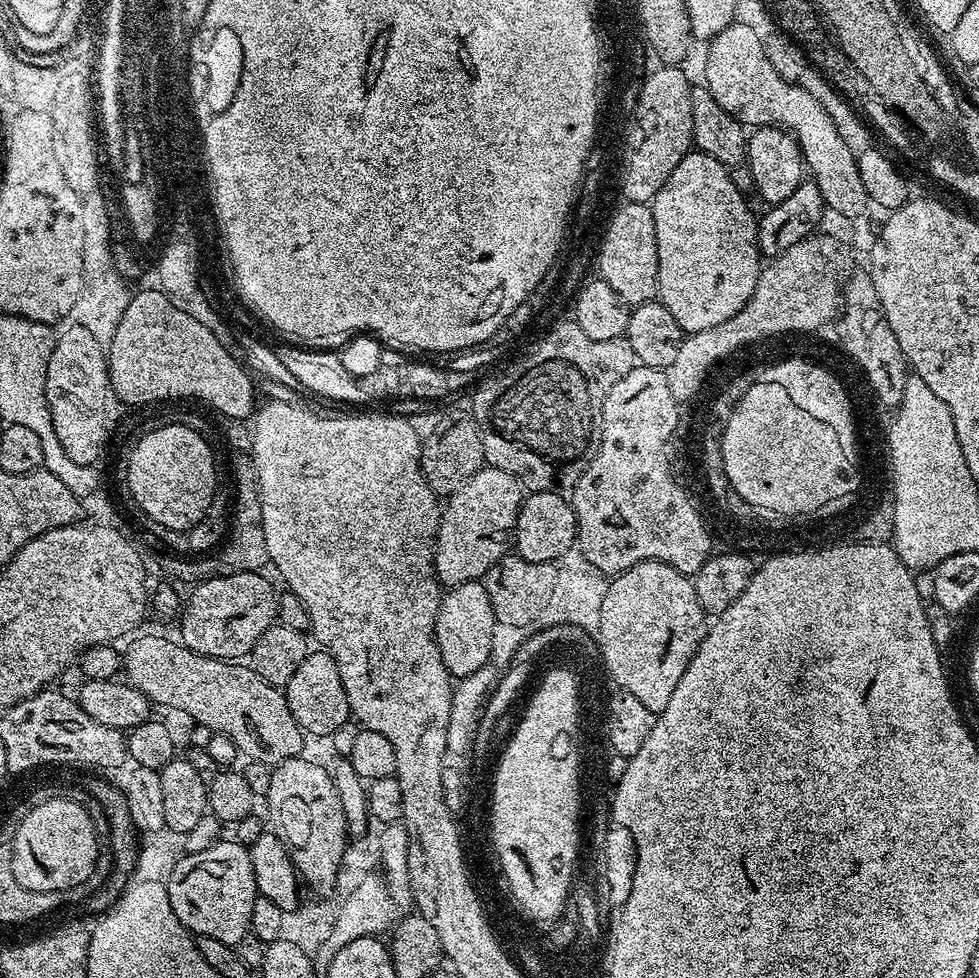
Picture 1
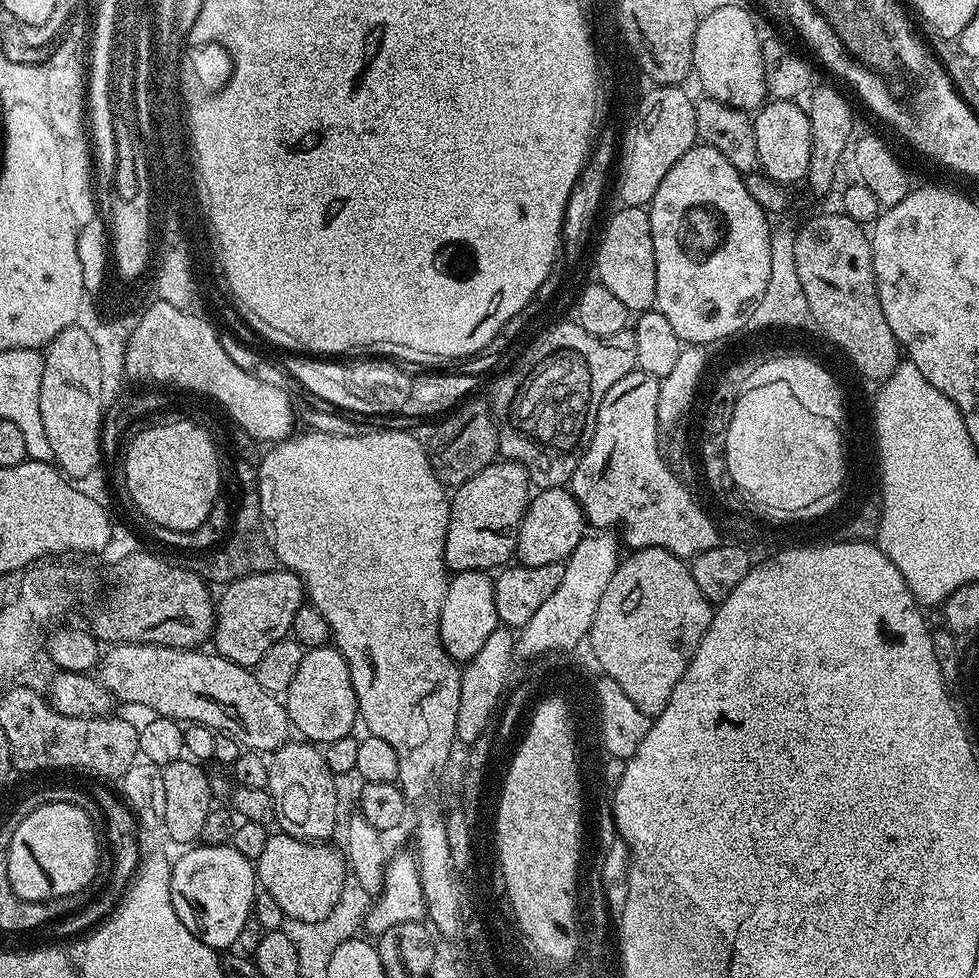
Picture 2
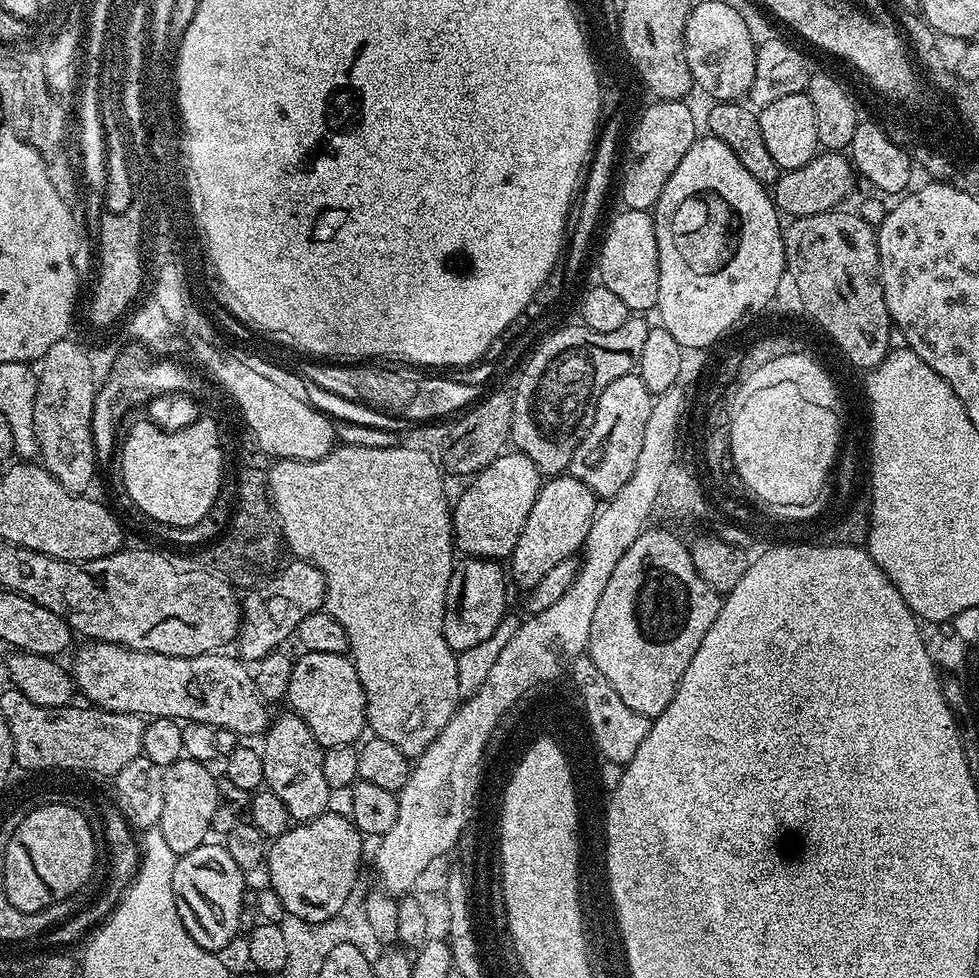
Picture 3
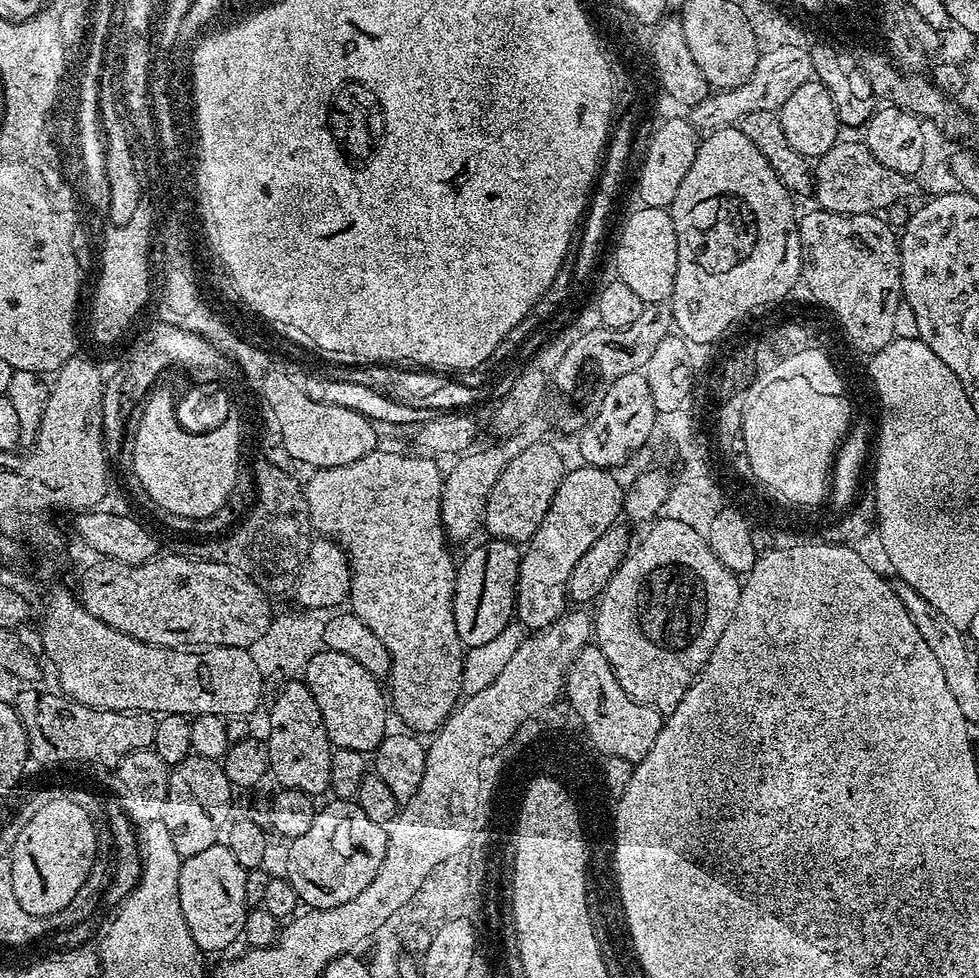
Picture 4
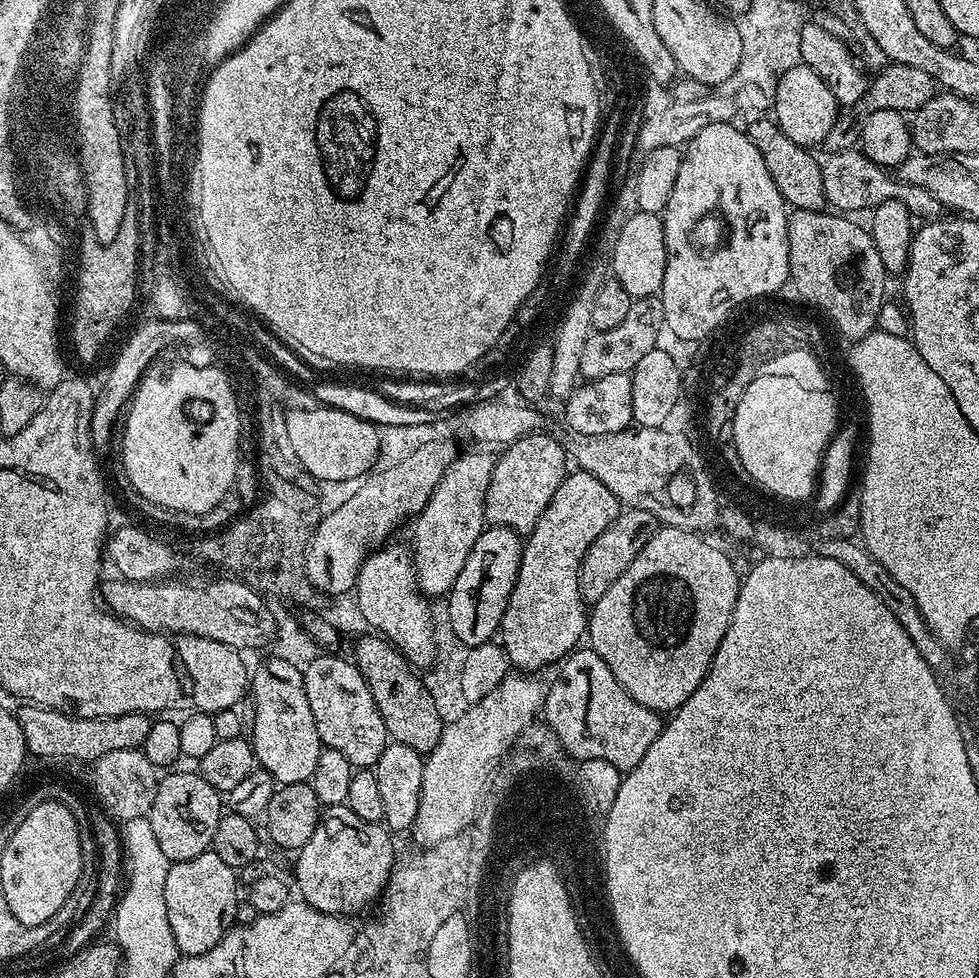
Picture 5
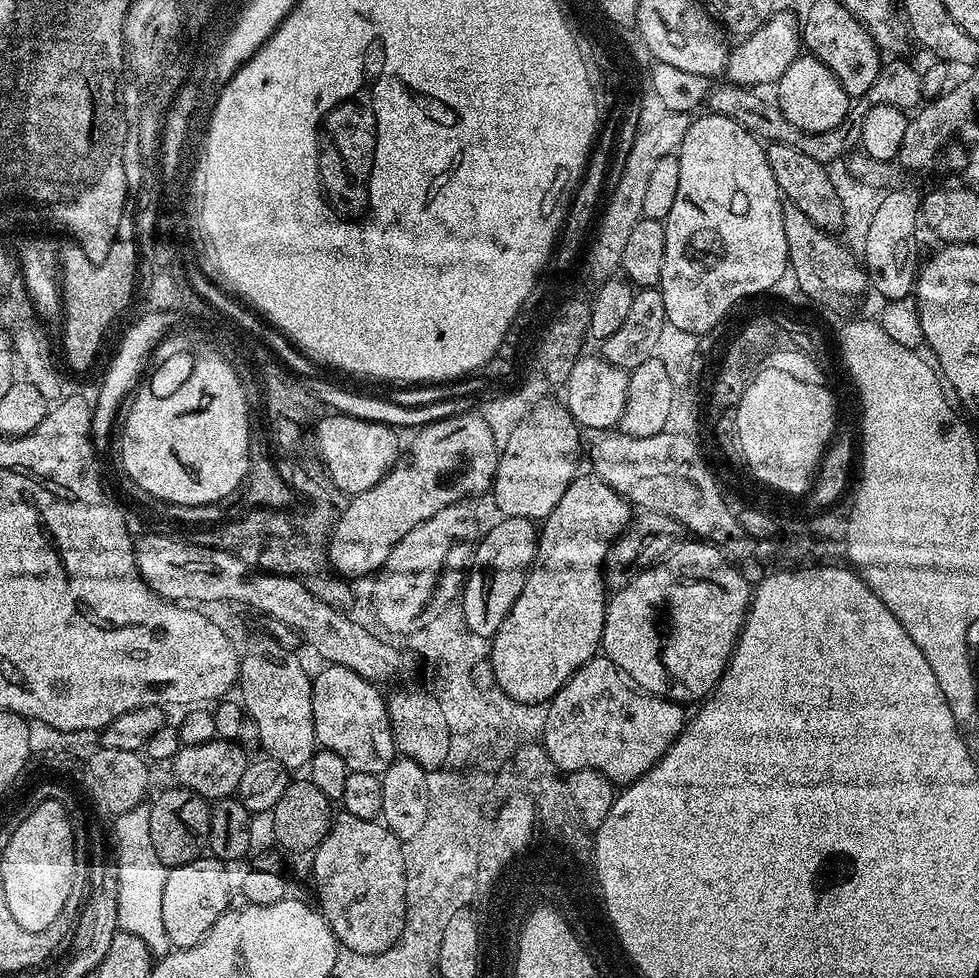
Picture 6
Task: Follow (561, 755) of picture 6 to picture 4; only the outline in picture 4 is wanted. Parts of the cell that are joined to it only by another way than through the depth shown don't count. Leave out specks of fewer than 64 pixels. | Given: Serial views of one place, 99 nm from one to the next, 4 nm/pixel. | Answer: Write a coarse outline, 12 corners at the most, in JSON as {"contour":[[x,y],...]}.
{"contour":[[595,646],[564,678],[601,757],[641,760],[661,713],[629,698]]}

